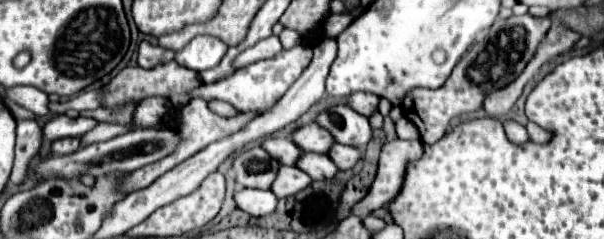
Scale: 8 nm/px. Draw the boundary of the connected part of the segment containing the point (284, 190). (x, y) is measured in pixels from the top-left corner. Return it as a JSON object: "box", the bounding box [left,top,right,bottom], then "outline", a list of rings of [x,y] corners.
{"box":[271,166,313,198],"outline":[[[281,166],[279,174],[271,186],[271,192],[275,192],[277,198],[293,196],[301,190],[305,190],[313,180],[309,180],[309,174],[299,170],[297,166]]]}

